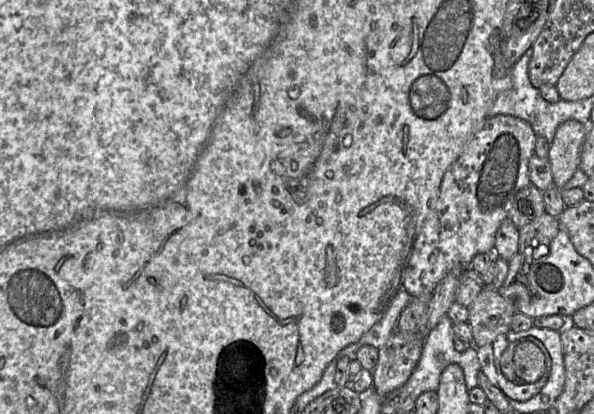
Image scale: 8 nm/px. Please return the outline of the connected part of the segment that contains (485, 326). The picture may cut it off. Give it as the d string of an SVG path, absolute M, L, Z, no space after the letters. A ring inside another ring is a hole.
M485 286L467 308L473 345L477 348L492 344L499 335L510 332L513 316L517 313L513 302L490 286Z

